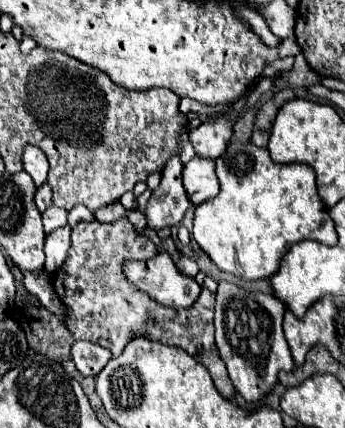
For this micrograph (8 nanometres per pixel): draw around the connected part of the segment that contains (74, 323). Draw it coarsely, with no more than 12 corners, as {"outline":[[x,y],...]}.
{"outline":[[129,219],[81,221],[51,275],[73,339],[113,355],[147,335],[195,355],[223,397],[215,295],[153,301],[123,275],[157,255]]}

